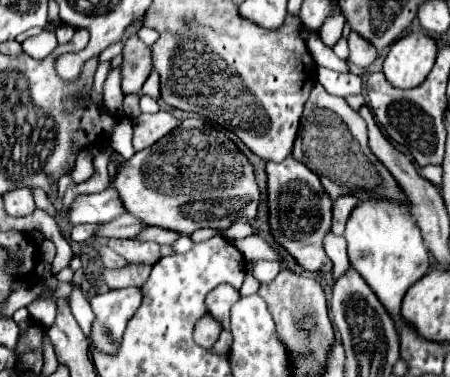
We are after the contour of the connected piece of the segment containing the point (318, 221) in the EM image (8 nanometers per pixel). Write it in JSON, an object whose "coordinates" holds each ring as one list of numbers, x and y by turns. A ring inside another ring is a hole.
{"coordinates":[[288,156,284,162,268,162,268,198,270,198,270,230,280,246,284,246,296,262,308,272,330,272,332,260,322,248,322,238,330,230,332,202,324,194,318,176,302,162]]}

